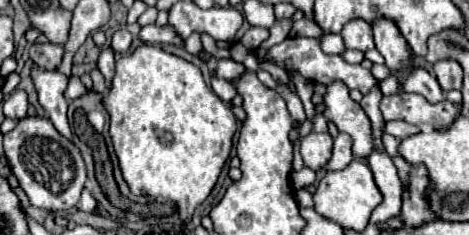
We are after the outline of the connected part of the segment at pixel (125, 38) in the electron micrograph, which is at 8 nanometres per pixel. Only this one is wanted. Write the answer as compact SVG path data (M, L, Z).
M119 29L119 31L115 31L113 33L113 39L111 39L111 47L115 49L115 51L119 51L119 53L125 53L125 51L129 51L129 47L131 47L131 33L129 31L123 31L123 29Z

